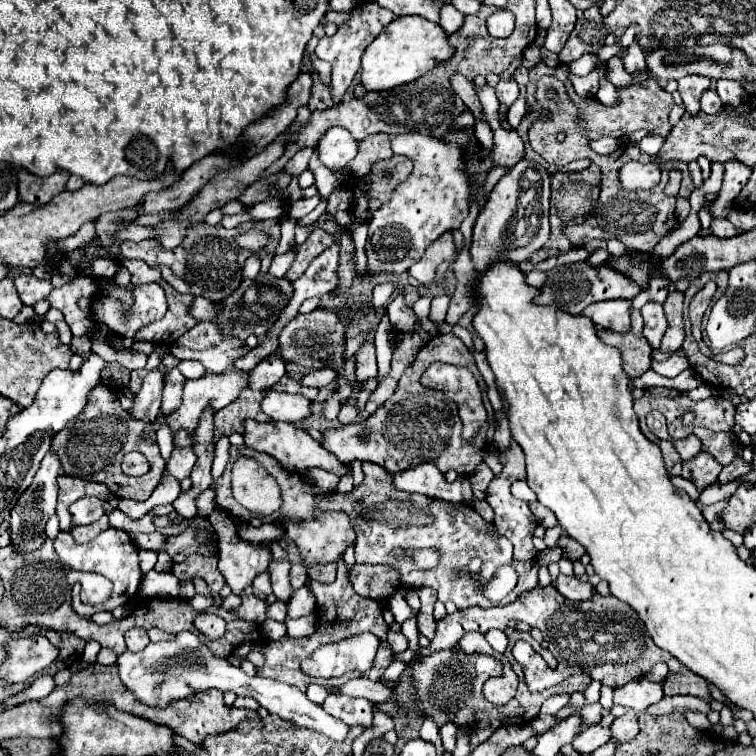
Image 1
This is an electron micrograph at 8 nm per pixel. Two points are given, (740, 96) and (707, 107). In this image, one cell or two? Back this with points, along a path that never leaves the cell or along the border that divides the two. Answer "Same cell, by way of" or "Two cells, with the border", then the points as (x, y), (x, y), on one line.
Two cells, with the border (713, 87), (716, 90), (716, 93), (718, 93), (718, 95), (720, 96), (723, 105)

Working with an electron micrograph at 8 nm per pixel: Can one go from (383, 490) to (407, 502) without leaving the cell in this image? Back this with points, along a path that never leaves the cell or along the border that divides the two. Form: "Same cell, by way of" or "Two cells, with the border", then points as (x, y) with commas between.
Same cell, by way of (397, 495)

